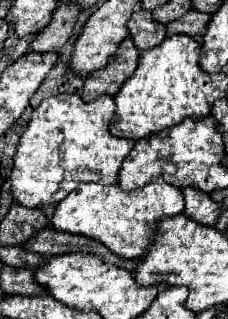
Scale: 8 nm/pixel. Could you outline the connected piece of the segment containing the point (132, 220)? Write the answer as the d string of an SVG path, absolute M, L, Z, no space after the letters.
M158 178L138 190L124 192L118 184L104 186L100 182L80 184L70 192L56 208L52 216L52 226L62 232L90 236L108 246L114 254L124 258L138 258L150 250L156 236L156 228L162 218L184 212L182 190Z

